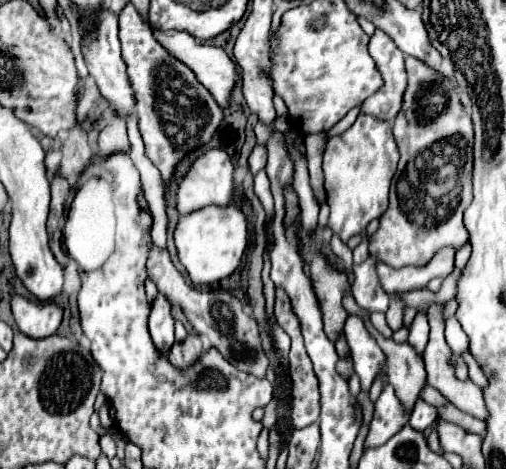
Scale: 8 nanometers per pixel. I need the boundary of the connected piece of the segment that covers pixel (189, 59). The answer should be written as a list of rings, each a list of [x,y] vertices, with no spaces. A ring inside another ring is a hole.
[[[153,29],[153,33],[155,33],[157,41],[161,41],[161,45],[165,45],[165,49],[169,49],[169,53],[173,57],[177,57],[181,63],[185,63],[197,75],[199,83],[213,95],[217,105],[225,109],[225,105],[229,105],[229,93],[233,93],[233,85],[237,85],[237,81],[239,81],[237,65],[227,55],[227,51],[221,49],[221,47],[203,45],[201,41],[197,41],[193,35],[189,35],[185,31],[159,31],[159,29]]]

